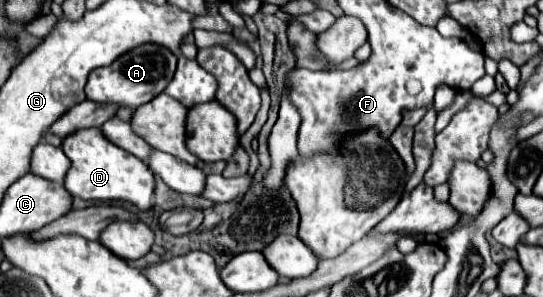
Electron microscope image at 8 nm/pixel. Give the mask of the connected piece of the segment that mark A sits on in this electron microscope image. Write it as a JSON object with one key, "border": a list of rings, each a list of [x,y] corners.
{"border":[[[141,45],[121,55],[115,63],[95,69],[89,75],[89,81],[85,87],[87,99],[97,101],[97,103],[119,103],[123,107],[137,109],[139,105],[163,93],[163,89],[167,87],[167,83],[171,81],[175,73],[175,65],[177,65],[177,57],[169,49],[161,45]]]}

